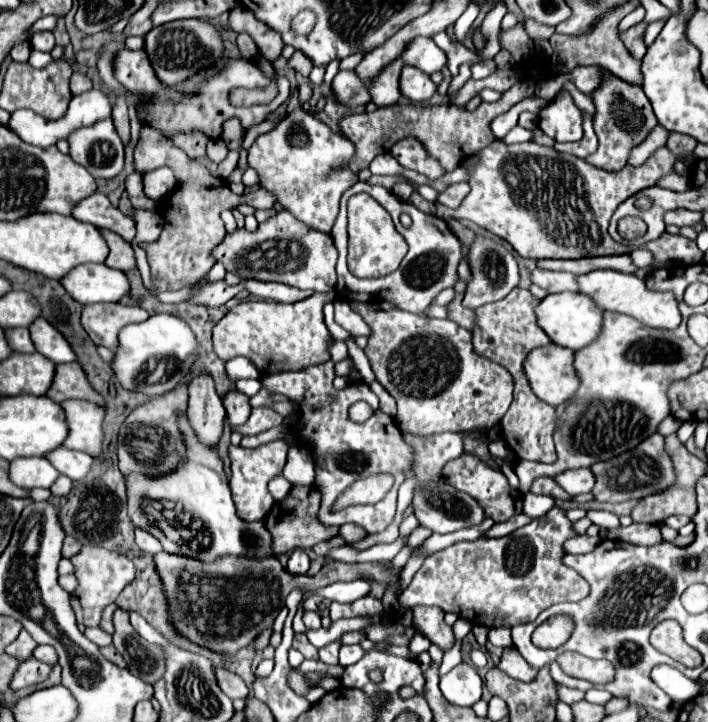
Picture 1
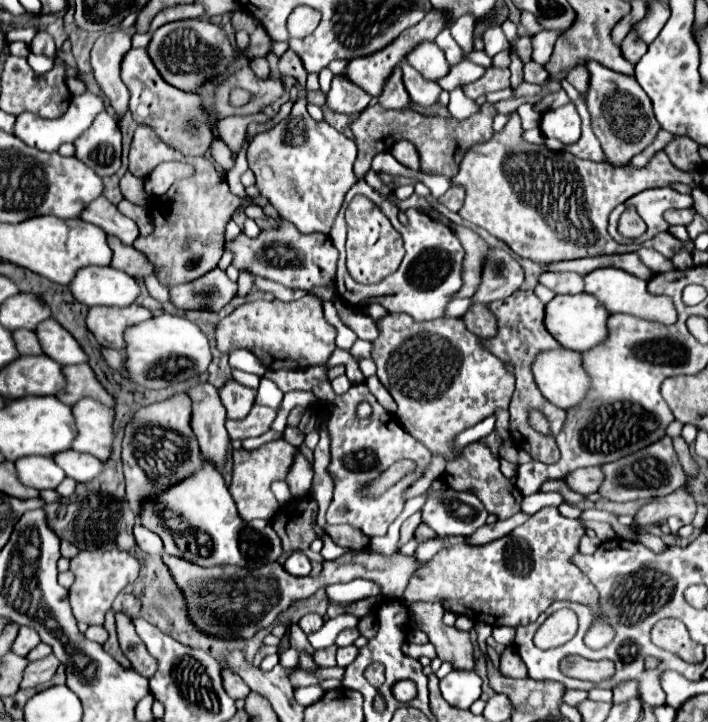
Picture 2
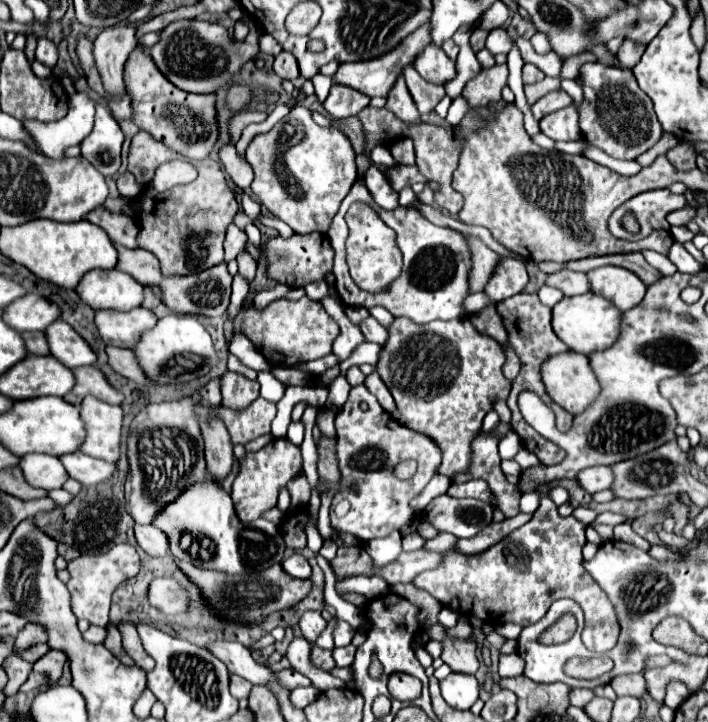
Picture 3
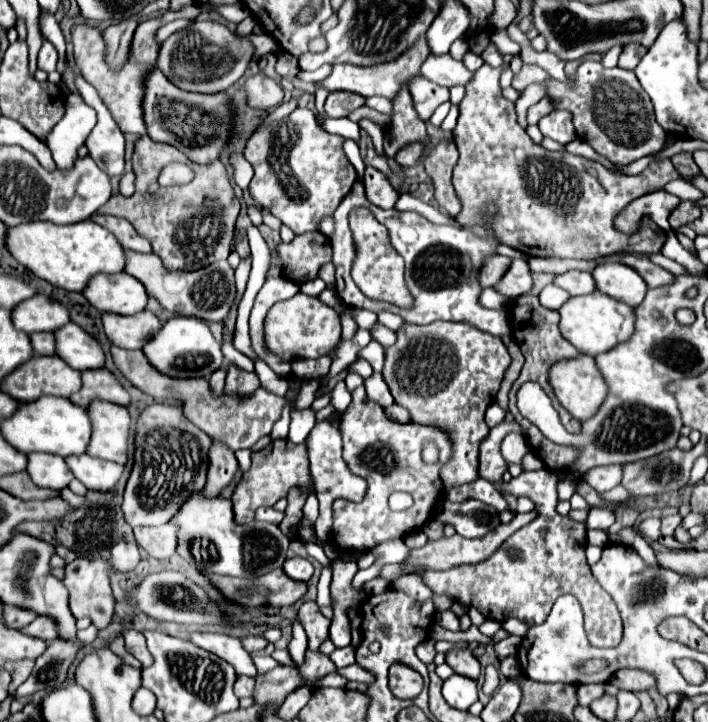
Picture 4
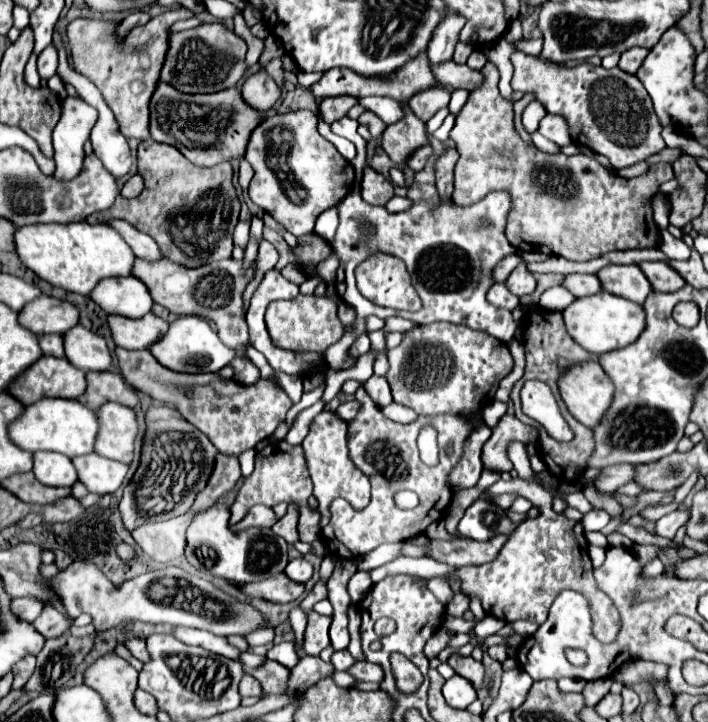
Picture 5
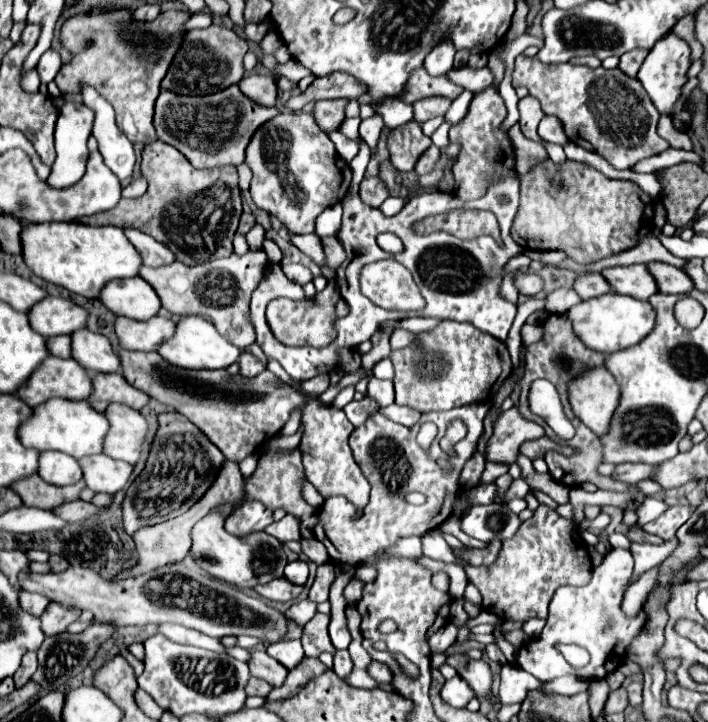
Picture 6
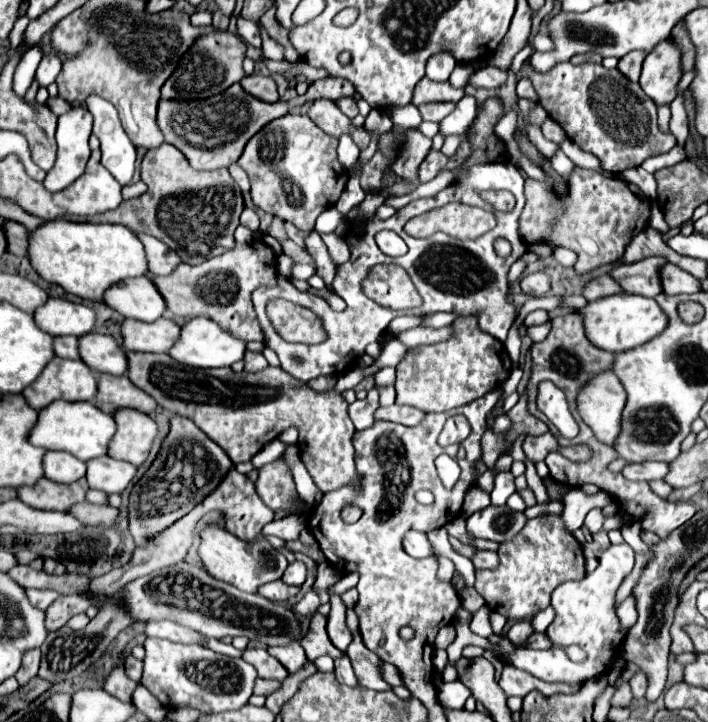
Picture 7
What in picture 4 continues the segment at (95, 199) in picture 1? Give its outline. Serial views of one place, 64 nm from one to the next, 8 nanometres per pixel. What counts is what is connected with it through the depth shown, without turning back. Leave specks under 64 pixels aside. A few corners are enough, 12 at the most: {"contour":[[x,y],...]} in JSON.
{"contour":[[94,216],[124,248],[152,254],[152,246],[138,236],[128,220]]}

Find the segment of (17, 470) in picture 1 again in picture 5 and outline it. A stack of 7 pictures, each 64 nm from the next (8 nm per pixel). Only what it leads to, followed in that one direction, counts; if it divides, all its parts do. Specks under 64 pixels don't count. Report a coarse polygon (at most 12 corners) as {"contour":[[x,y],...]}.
{"contour":[[36,452],[34,474],[46,486],[72,486],[78,472],[58,452]]}

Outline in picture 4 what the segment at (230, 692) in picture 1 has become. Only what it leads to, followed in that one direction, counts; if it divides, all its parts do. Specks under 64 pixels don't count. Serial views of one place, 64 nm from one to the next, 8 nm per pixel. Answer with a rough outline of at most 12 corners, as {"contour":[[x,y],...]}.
{"contour":[[238,676],[234,694],[238,698],[252,696],[254,678]]}

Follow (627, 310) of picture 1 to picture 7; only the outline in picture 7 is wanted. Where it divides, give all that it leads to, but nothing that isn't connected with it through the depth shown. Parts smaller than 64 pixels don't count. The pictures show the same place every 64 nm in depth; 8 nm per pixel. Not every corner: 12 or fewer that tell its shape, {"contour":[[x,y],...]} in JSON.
{"contour":[[664,256],[616,266],[610,276],[628,294],[662,292]]}

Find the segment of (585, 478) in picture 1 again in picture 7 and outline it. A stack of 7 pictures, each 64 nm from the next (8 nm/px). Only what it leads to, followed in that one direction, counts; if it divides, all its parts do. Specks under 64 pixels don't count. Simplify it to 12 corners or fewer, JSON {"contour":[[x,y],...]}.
{"contour":[[668,462],[628,464],[628,480],[662,480]]}

